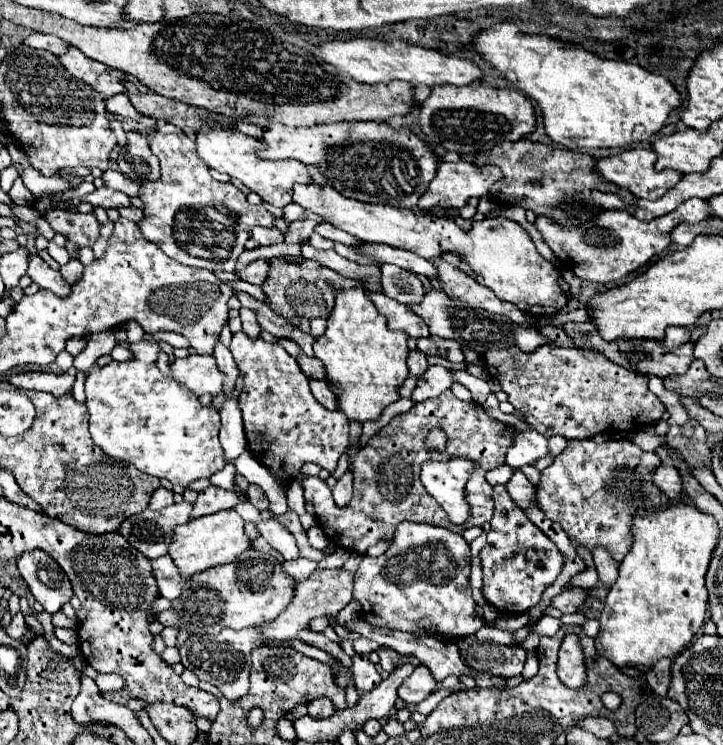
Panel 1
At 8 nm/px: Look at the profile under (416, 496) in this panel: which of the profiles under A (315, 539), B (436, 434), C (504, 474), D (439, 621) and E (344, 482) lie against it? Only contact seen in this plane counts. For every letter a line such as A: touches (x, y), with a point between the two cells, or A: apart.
A: touches (323, 533)
B: touches (445, 434)
C: touches (490, 470)
D: touches (424, 523)
E: touches (335, 501)

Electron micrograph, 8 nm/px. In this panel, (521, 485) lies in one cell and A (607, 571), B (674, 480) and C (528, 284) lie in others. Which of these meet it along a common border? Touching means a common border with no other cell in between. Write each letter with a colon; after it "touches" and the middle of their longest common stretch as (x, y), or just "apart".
A: apart
B: apart
C: apart

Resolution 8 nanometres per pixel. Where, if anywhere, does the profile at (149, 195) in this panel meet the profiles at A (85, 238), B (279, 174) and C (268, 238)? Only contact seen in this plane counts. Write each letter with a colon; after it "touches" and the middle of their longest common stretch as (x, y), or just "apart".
A: apart
B: touches (197, 153)
C: touches (261, 226)

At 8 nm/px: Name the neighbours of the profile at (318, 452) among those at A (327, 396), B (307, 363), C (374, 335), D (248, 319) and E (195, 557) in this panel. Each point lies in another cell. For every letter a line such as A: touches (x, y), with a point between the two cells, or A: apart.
A: touches (317, 400)
B: touches (295, 360)
C: touches (344, 413)
D: touches (249, 336)
E: apart

